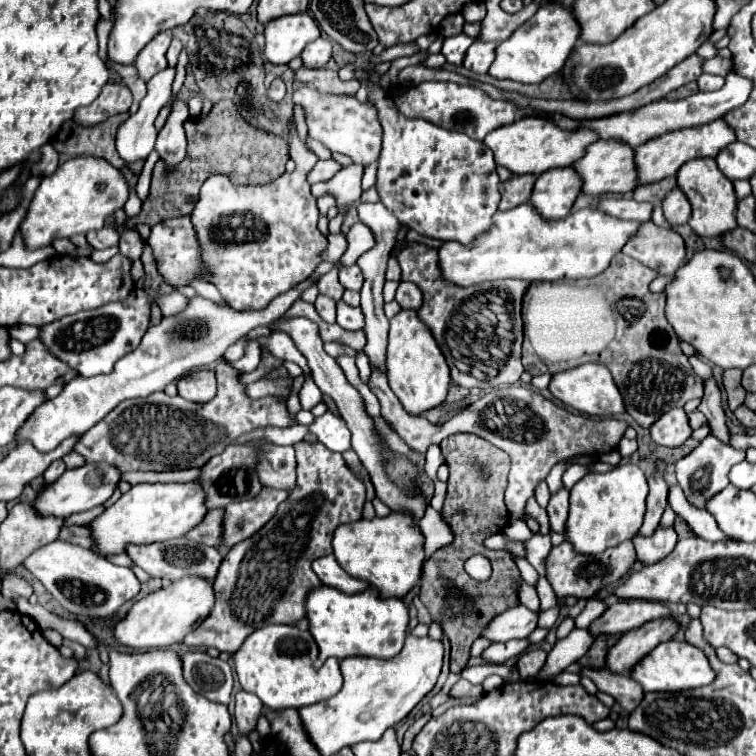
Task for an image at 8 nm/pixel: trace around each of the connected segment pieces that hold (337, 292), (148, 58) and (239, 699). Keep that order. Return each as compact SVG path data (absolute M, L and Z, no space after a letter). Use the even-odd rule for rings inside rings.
M332 269L330 273L322 275L320 281L318 281L318 289L320 289L322 295L328 295L330 299L340 301L342 299L342 293L344 293L344 287L338 281L338 269Z
M162 31L158 37L154 37L154 41L150 41L150 45L146 45L146 49L142 49L142 53L138 53L136 69L140 71L140 77L144 81L148 81L152 75L168 67L166 61L168 45L170 45L170 31Z
M236 693L236 723L242 735L246 735L248 731L256 729L256 719L262 711L262 701L258 701L258 697L254 697L252 693Z

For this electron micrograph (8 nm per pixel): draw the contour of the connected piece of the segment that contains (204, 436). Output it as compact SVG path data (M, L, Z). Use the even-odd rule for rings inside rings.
M218 361L214 365L218 379L218 395L208 403L190 403L182 397L168 397L164 391L152 393L146 399L128 399L122 401L112 413L108 413L98 425L94 425L86 435L82 435L80 443L74 447L88 463L108 461L124 471L176 471L176 469L192 469L202 467L210 457L222 453L234 439L244 433L250 433L260 427L292 427L296 425L296 417L286 409L284 401L278 399L252 399L246 393L246 385L240 383L240 371L236 371L226 361Z

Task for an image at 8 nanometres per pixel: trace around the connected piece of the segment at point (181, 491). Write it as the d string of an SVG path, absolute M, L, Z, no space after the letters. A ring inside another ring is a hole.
M198 481L188 483L138 483L88 527L98 543L100 557L124 553L126 545L144 545L184 537L206 517L206 491Z

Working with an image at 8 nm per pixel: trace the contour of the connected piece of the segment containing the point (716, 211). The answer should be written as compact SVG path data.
M702 157L698 161L688 161L678 171L678 187L686 193L692 205L692 215L688 225L700 235L700 237L722 237L724 233L738 227L736 223L736 193L732 181L726 181L722 177L722 171L718 169L716 161L710 157Z

